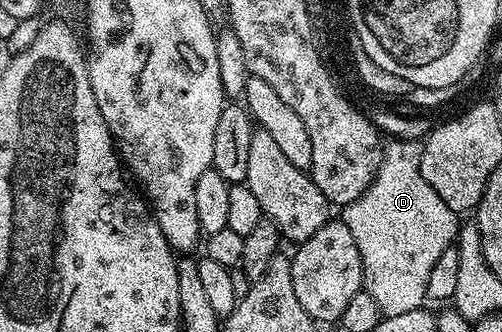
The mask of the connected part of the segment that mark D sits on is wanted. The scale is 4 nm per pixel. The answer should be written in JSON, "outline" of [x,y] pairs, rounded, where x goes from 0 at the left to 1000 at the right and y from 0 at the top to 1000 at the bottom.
{"outline":[[[785,416],[769,428],[759,458],[759,494],[739,557],[713,599],[683,627],[683,666],[691,690],[699,690],[699,714],[707,714],[707,738],[715,738],[725,873],[747,895],[761,952],[813,943],[849,910],[847,828],[859,834],[855,804],[863,807],[867,786],[875,786],[882,750],[904,741],[902,717],[910,708],[912,651],[894,627],[890,605],[882,605],[882,593],[851,557],[843,521],[833,512],[831,476],[839,446],[837,428],[811,419]]]}

